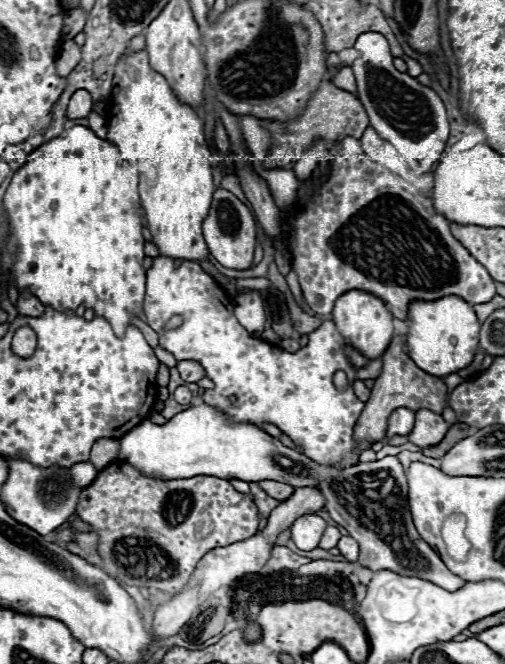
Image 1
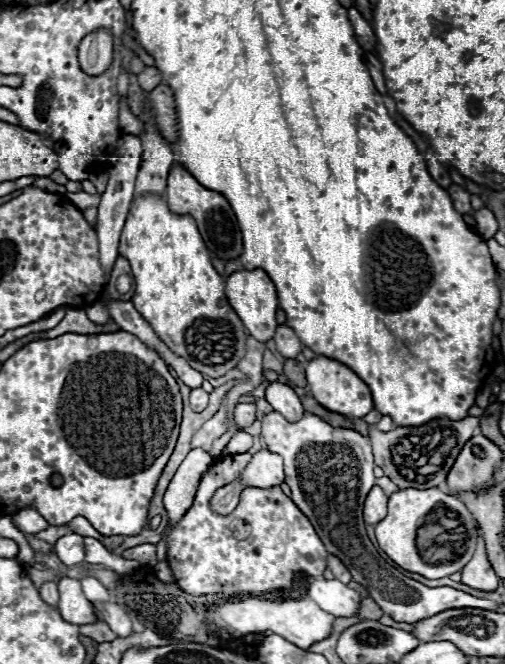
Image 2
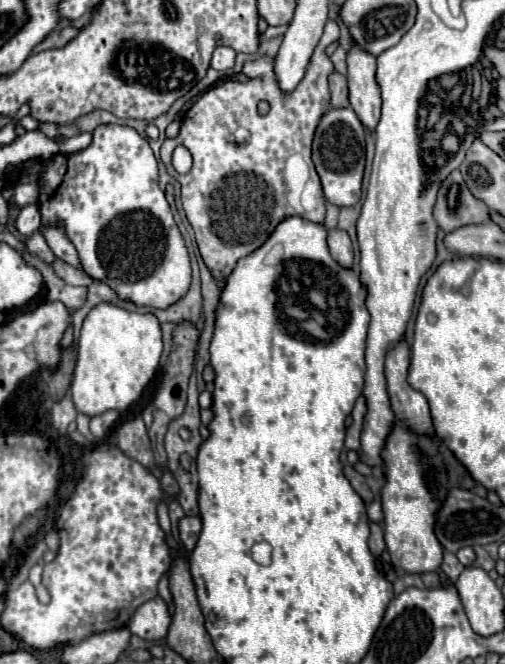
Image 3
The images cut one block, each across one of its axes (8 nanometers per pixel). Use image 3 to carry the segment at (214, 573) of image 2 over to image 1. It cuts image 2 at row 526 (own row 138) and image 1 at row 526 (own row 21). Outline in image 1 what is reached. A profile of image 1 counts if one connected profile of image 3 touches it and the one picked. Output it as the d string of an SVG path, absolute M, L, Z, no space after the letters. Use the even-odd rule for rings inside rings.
M328 526L326 532L324 532L324 536L322 536L322 540L320 540L320 548L322 550L330 550L330 548L334 548L338 544L338 540L340 540L338 528L336 526Z

